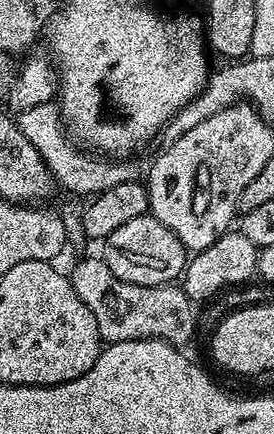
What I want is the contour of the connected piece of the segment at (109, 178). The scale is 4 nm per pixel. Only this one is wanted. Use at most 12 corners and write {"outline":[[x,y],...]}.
{"outline":[[54,101],[16,117],[59,190],[67,240],[82,243],[86,199],[139,180],[134,165],[71,141]]}

